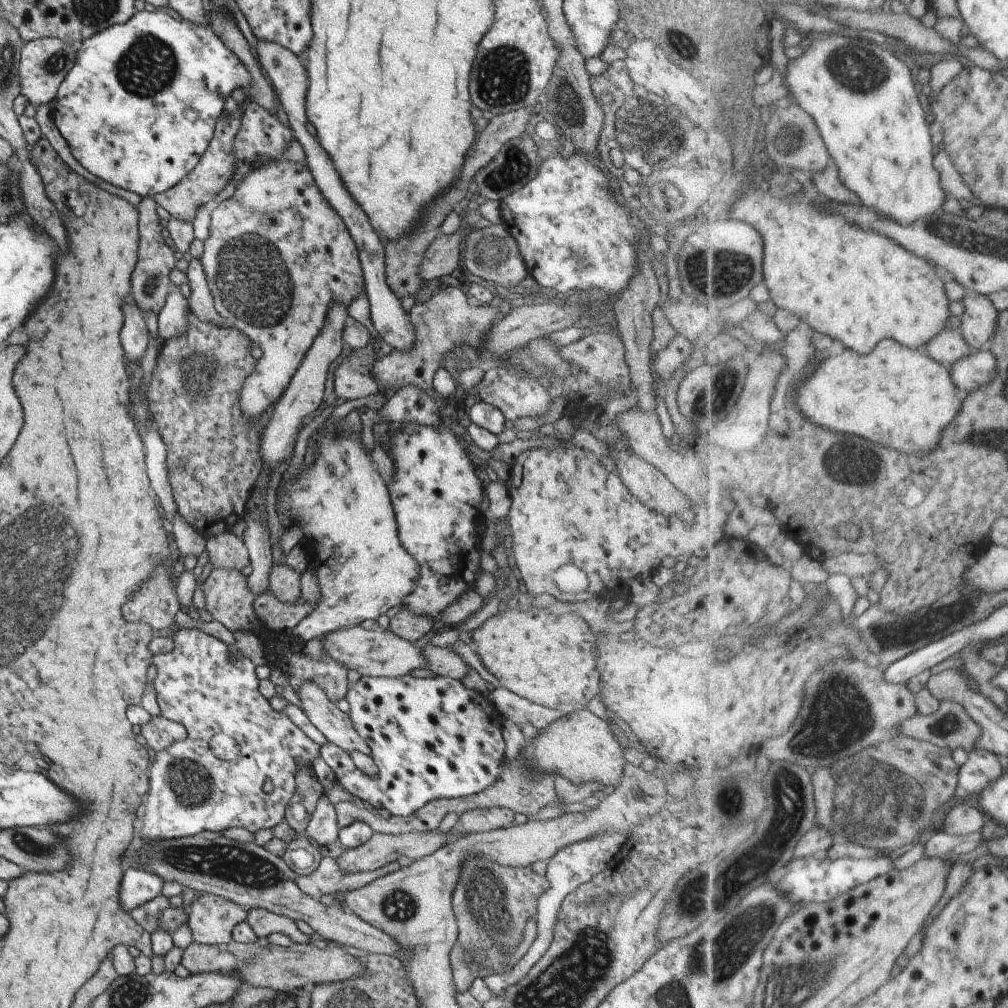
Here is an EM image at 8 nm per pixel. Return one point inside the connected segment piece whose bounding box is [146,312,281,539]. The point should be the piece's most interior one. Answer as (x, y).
(193, 395)

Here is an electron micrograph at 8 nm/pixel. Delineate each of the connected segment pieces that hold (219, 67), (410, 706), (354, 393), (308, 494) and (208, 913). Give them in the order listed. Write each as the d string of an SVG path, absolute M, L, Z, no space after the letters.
M144 9L135 11L134 16L124 22L124 24L115 24L101 30L83 40L82 47L76 53L76 64L70 69L70 72L64 78L64 82L59 86L56 98L50 103L54 114L54 122L60 131L60 134L66 139L72 156L88 170L102 178L105 182L113 186L120 186L130 192L136 192L143 198L154 198L158 193L164 192L173 186L176 186L197 164L200 162L202 155L209 142L213 137L216 120L224 110L224 102L234 90L244 90L246 96L249 95L250 84L252 84L252 76L246 70L246 66L238 60L238 56L234 56L234 52L230 52L222 40L218 38L218 34L212 30L212 26L204 26L204 24L194 24L190 20L182 20L178 16L172 16L170 12L155 9L149 12Z
M439 675L435 677L428 676L427 678L414 676L398 678L362 677L356 682L354 688L347 691L345 696L350 705L349 716L355 726L356 732L358 732L370 747L371 757L378 767L378 774L376 774L376 776L364 774L364 772L356 768L349 753L342 750L342 748L338 748L338 746L332 744L332 742L328 742L320 747L320 757L332 768L337 781L342 784L343 788L346 788L352 795L356 796L360 804L370 806L376 810L387 810L391 816L410 816L410 814L414 814L414 812L422 808L422 806L426 806L430 800L436 800L436 798L453 799L460 798L460 796L478 794L478 792L486 790L486 788L492 786L497 781L501 765L505 762L506 750L506 744L502 736L502 719L488 697L485 697L478 691L466 688L460 680L450 677L440 677Z
M370 337L362 350L354 351L354 354L342 360L334 370L336 396L348 401L378 393L378 385L372 379L371 369L380 356L376 354L376 346Z
M328 418L312 434L315 440L320 438L316 442L313 464L306 467L302 460L298 460L301 471L279 492L280 513L290 519L286 531L294 526L296 518L303 534L302 539L312 544L309 568L316 569L320 587L318 605L290 630L291 638L302 643L343 627L355 627L364 620L384 619L386 611L400 606L418 582L418 564L400 544L389 490L372 459L372 452L367 452L362 438L357 440L358 436L356 440L348 439L348 434L335 437L342 422L340 418L335 421Z
M204 893L194 900L188 911L193 942L218 945L233 940L233 928L246 921L248 910L221 896Z

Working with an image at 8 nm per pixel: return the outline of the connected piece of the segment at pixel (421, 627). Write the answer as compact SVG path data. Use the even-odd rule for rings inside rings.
M400 609L393 618L385 619L383 626L392 634L413 643L416 640L420 640L425 634L428 634L430 630L433 630L437 623L433 623L426 616L416 616L410 610Z

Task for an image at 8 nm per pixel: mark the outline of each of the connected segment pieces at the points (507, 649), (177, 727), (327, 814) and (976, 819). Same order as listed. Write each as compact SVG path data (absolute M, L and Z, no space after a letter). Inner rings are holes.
M546 608L506 610L486 620L470 634L470 644L484 666L510 692L536 704L559 710L563 715L586 709L586 704L600 692L600 672L596 666L596 635L577 613L558 616Z
M160 715L152 717L148 724L143 724L141 734L146 739L148 746L158 754L158 752L170 748L174 742L184 740L187 730L182 724L172 722Z
M325 793L318 799L306 830L307 836L320 848L334 842L339 836L339 829L336 825L336 809Z
M968 802L953 803L951 809L945 814L946 826L943 829L954 836L981 834L985 825L989 823L989 819L984 817L982 810L976 807Z

